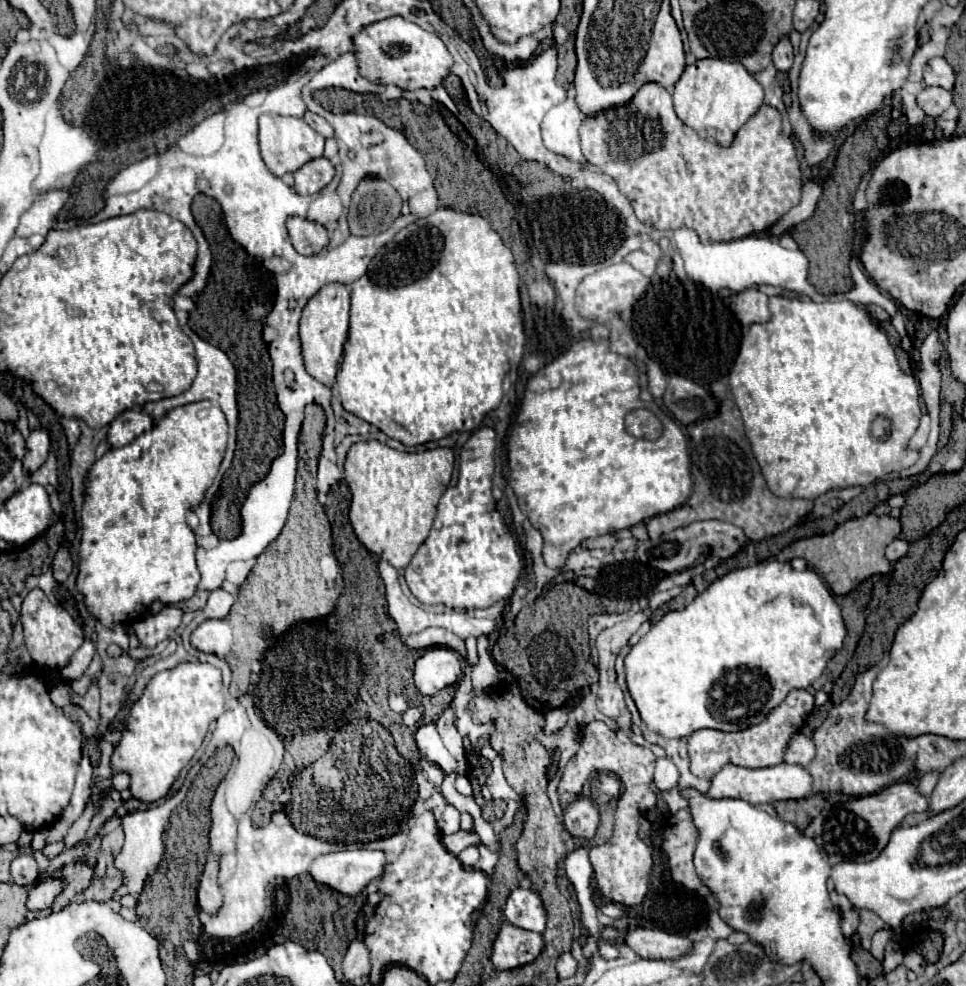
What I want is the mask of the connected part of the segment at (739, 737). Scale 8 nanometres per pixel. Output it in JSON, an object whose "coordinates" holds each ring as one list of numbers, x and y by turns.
{"coordinates":[[791,691,787,699,771,715,767,715,763,723,755,727,737,731,737,733,723,733,723,731,713,731,713,729,695,731,687,743,687,751,691,759,691,773,703,779,711,779,727,763,749,767,749,769,763,769,763,767,783,763,785,749,791,737,801,731,811,711,813,711,813,695,809,691]]}

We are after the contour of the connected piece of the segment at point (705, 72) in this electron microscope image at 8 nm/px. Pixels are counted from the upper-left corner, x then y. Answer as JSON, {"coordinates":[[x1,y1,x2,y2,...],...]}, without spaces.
{"coordinates":[[697,59,685,67,681,79,675,83,673,103,677,117,703,139,729,145,737,129,763,105,763,87,739,61]]}

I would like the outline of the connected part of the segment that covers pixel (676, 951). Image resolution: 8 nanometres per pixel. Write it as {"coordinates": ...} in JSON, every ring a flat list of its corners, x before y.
{"coordinates":[[637,927,627,931,627,945,643,959,677,959,689,951,689,939,683,935,671,935,659,929]]}

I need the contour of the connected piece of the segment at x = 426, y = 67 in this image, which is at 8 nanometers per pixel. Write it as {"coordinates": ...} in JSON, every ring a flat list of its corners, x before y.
{"coordinates":[[389,17,365,27,353,43,357,47,361,73,371,81,383,81,405,91,417,91,421,87,433,89,441,85,451,73,453,57,443,41,435,33,425,31,403,17]]}

